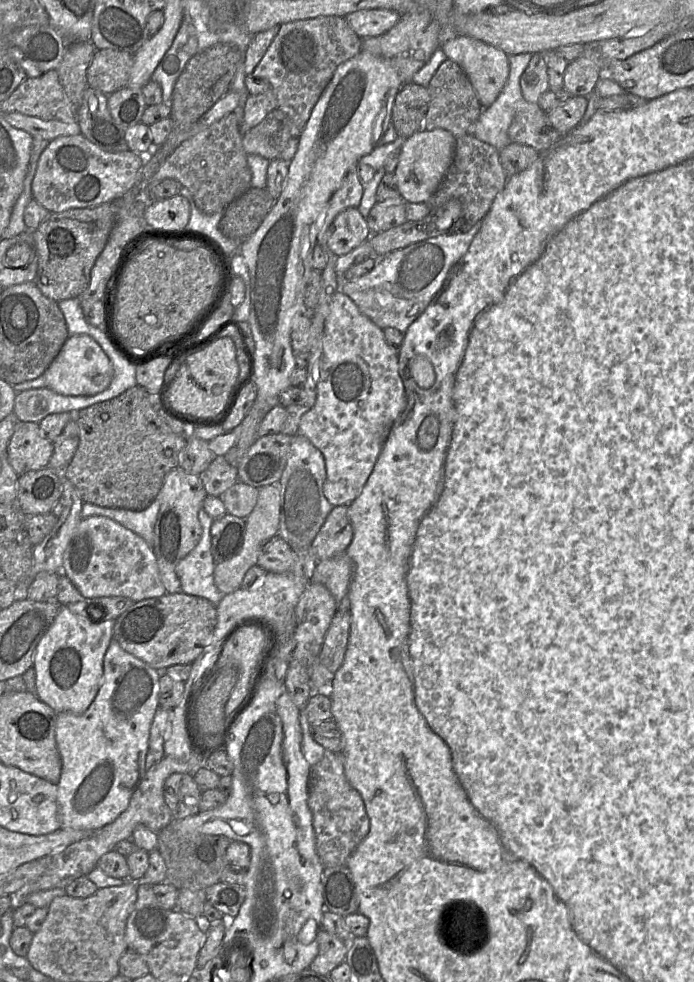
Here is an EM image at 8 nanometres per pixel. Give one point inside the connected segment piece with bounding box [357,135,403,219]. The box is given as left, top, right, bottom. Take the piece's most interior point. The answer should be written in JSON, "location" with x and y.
{"location":[371,167]}

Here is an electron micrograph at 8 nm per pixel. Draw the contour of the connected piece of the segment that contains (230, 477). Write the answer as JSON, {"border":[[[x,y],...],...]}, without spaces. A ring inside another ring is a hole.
{"border":[[[215,456],[199,477],[208,495],[220,497],[238,480],[237,466],[230,465],[224,456]]]}

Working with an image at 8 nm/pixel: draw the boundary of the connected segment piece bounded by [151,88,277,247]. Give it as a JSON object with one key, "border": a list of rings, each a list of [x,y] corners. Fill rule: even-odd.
{"border":[[[271,88],[258,95],[249,94],[245,100],[241,125],[233,112],[185,140],[159,167],[151,184],[158,184],[165,179],[176,180],[191,192],[202,213],[210,215],[223,212],[219,222],[221,233],[241,247],[260,227],[276,202],[266,188],[251,187],[252,175],[242,137],[274,109],[277,109],[277,99]]]}

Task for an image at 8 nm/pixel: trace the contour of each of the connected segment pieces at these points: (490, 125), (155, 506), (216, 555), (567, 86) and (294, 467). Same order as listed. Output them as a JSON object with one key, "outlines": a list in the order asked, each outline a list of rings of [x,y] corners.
{"outlines":[[[[530,53],[508,55],[510,72],[508,80],[497,99],[487,108],[483,108],[478,120],[468,128],[468,133],[477,139],[494,146],[498,151],[511,143],[508,129],[514,119],[519,103],[524,99],[520,86],[521,75],[526,70]]],[[[157,497],[147,509],[142,511],[105,508],[90,503],[84,503],[82,514],[84,518],[91,516],[104,516],[110,518],[143,538],[151,547],[154,537],[154,526],[159,509],[160,502]]],[[[229,513],[213,520],[211,525],[211,553],[215,564],[236,556],[243,545],[245,520]]],[[[585,57],[570,61],[564,73],[564,88],[569,96],[589,97],[600,78],[600,68]]],[[[293,436],[289,458],[279,481],[273,485],[279,488],[281,509],[278,536],[293,550],[310,550],[320,528],[333,506],[323,492],[326,480],[326,466],[323,454],[305,436]]]]}

